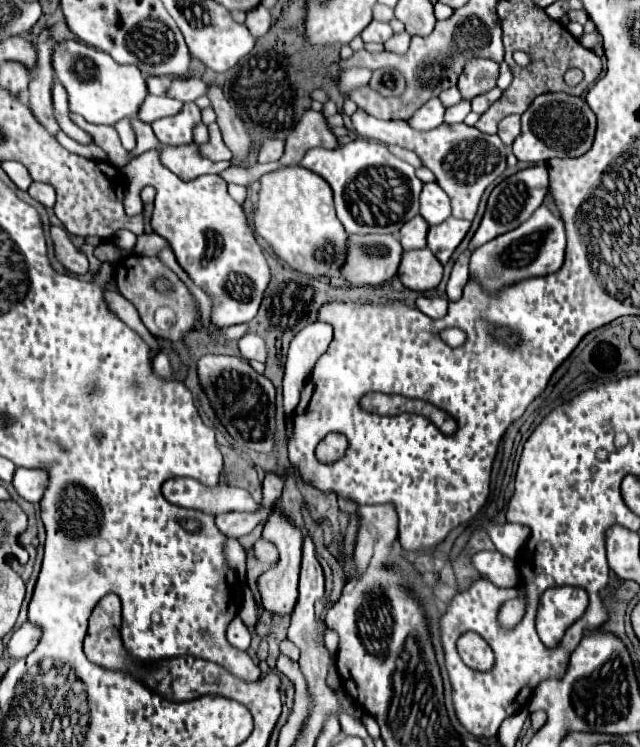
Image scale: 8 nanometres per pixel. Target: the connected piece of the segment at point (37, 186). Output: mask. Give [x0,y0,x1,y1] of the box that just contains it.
[29,182,55,208]

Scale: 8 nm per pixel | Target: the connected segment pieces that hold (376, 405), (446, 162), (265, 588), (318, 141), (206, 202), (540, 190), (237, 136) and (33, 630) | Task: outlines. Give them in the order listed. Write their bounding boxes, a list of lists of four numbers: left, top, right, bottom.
[[359,392,457,434],[353,110,507,220],[259,510,301,616],[281,110,337,166],[121,150,271,328],[469,166,547,252],[207,86,251,166],[7,620,41,660]]

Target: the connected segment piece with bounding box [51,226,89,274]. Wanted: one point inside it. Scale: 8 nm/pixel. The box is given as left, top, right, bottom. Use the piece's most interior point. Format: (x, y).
(74, 260)

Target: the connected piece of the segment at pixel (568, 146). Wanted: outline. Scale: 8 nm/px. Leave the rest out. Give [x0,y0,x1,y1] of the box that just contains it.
[513,94,597,162]

